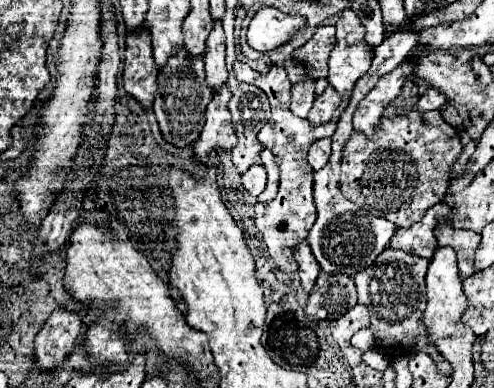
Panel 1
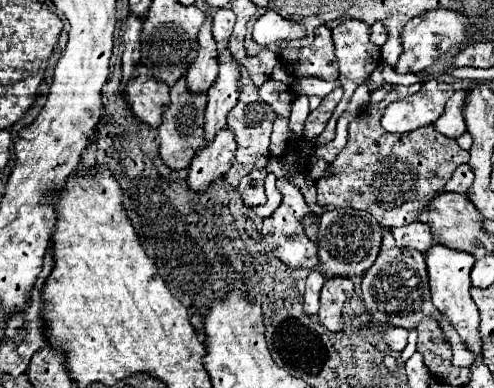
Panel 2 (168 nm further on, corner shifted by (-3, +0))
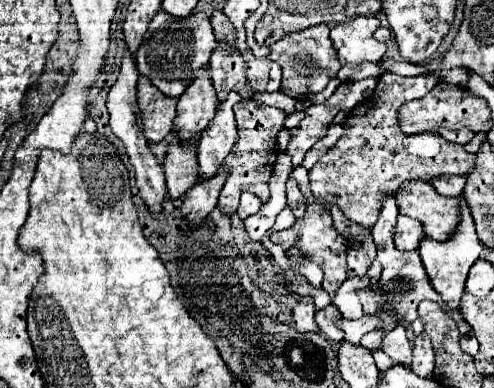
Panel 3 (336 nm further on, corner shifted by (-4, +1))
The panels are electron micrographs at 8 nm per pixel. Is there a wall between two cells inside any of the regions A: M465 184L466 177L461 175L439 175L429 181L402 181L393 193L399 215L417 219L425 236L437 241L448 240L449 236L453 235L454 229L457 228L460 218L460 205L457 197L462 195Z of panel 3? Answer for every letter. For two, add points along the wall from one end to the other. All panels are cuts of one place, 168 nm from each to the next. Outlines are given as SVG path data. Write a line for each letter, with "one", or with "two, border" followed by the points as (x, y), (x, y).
A: two, border (428, 181), (443, 196), (456, 197)

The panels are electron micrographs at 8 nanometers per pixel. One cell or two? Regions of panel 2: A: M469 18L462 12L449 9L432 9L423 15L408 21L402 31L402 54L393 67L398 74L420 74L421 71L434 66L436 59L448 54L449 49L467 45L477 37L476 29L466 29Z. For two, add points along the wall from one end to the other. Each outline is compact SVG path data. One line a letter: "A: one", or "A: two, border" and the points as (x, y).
A: one

